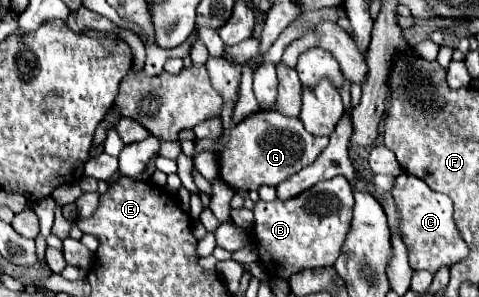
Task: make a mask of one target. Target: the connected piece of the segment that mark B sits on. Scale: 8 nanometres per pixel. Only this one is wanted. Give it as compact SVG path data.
M340 175L328 181L320 181L310 191L304 191L298 197L286 201L258 201L254 205L252 233L260 263L270 273L270 277L290 281L290 277L302 269L332 267L352 219L352 205L352 185L346 181L346 177Z

